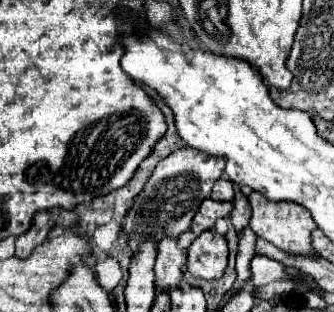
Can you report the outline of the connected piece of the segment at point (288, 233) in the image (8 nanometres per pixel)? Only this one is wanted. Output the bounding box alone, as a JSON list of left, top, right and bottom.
[249,192,317,256]

